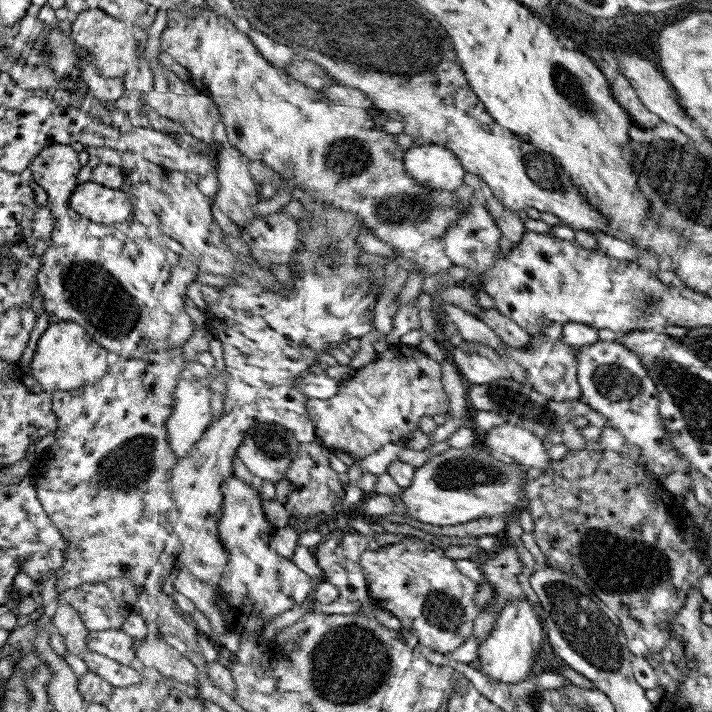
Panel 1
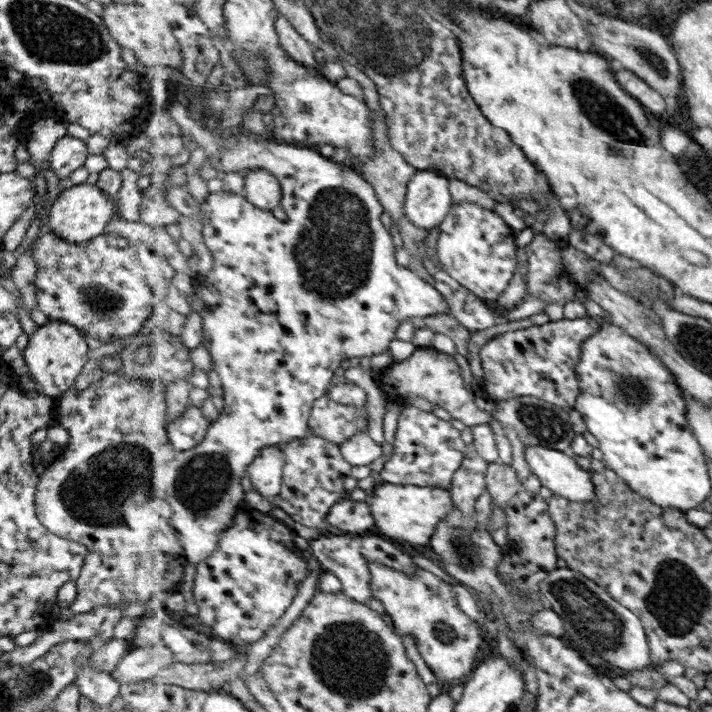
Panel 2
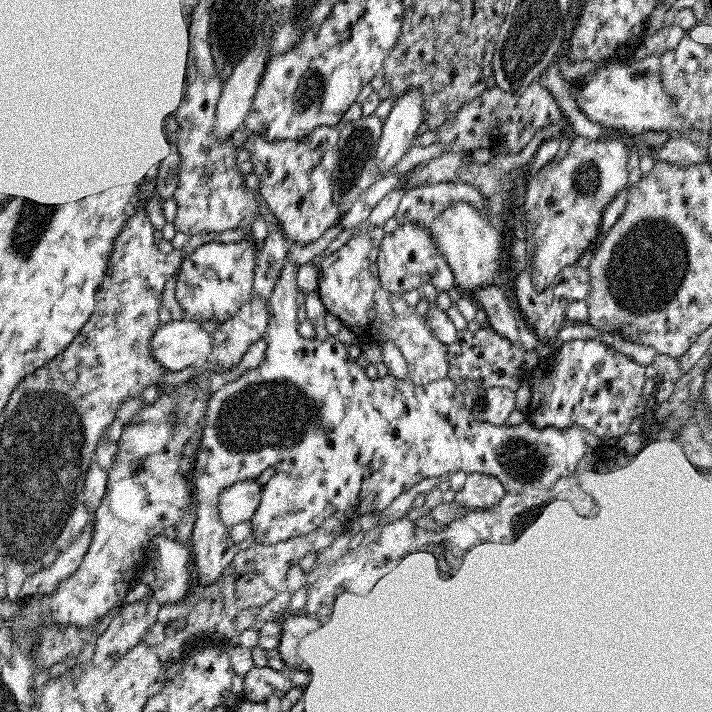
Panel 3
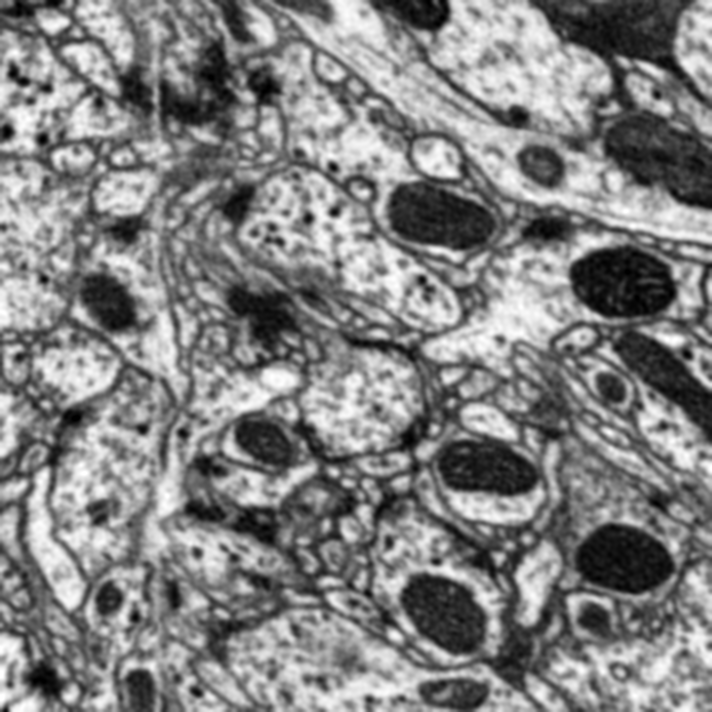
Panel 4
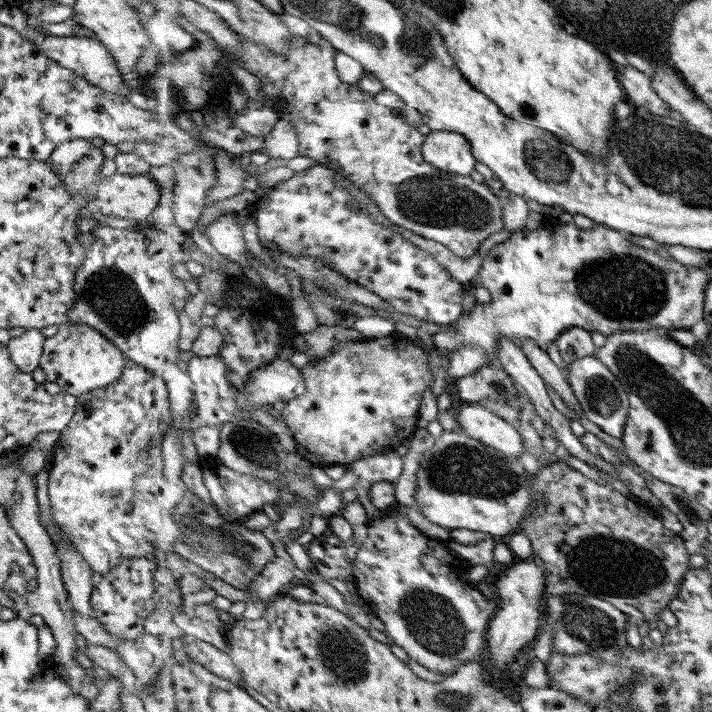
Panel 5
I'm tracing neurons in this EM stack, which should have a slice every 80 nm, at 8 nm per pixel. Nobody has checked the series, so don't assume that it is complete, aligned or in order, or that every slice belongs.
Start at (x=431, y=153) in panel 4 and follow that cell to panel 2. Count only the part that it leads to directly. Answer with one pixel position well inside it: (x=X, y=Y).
(x=430, y=196)

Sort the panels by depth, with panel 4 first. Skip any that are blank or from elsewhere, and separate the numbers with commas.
4, 5, 1, 3, 2

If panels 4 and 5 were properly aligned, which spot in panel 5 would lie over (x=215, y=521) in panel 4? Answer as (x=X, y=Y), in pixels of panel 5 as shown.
(x=212, y=516)

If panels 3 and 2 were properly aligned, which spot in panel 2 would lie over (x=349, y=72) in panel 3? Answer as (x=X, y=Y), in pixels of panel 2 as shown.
(x=619, y=432)

